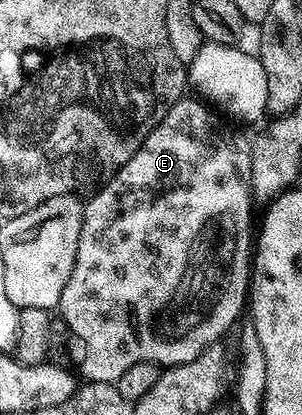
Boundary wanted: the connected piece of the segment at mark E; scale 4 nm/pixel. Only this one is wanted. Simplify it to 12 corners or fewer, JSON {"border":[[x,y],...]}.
{"border":[[194,96],[82,208],[86,382],[248,306],[251,139]]}

